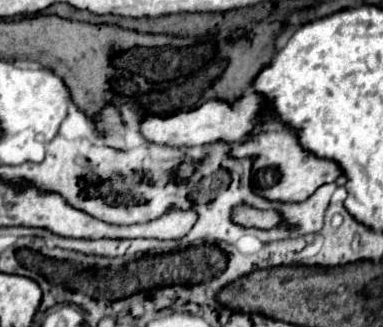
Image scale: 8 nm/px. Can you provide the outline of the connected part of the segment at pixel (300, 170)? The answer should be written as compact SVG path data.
M279 129L279 131L263 131L251 133L251 137L243 143L233 143L229 149L229 157L251 157L251 189L253 193L269 199L269 201L305 201L319 185L333 183L341 169L335 161L319 159L317 155L301 149L295 131Z

